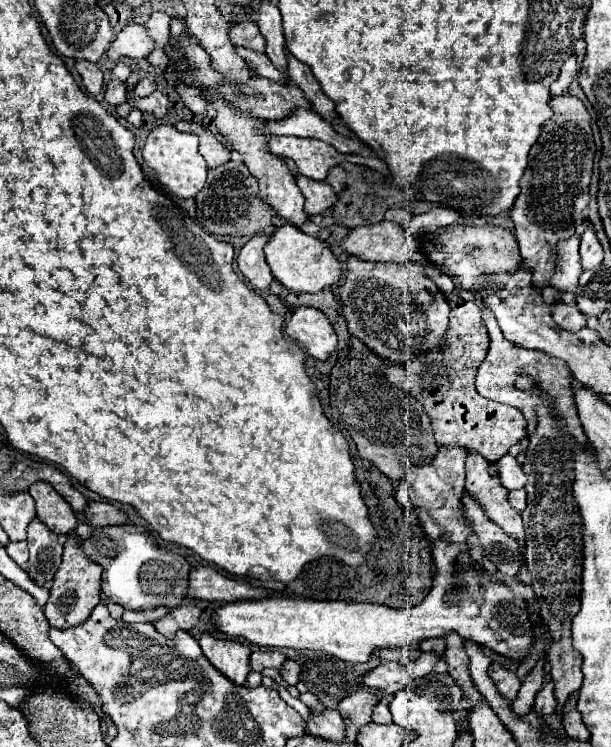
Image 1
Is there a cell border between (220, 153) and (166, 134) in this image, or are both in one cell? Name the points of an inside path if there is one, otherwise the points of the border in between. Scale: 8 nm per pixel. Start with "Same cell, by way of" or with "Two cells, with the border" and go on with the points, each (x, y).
Two cells, with the border (175, 125), (182, 132), (196, 134), (199, 138), (201, 157), (204, 157), (209, 169)

